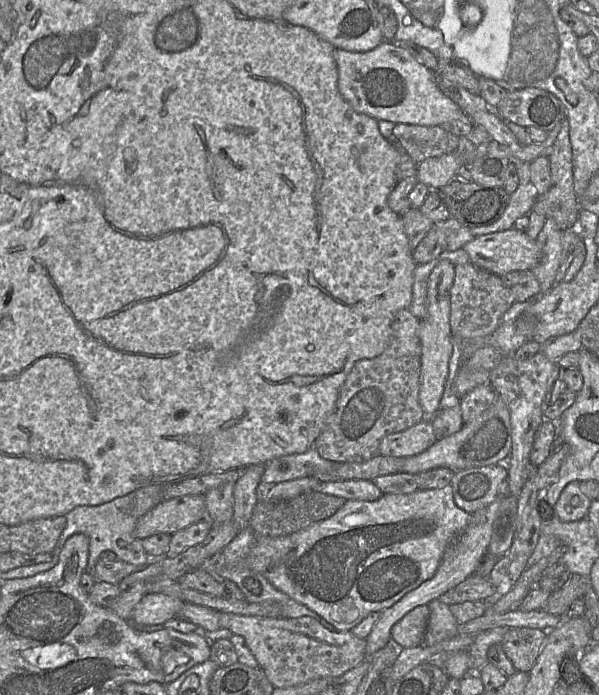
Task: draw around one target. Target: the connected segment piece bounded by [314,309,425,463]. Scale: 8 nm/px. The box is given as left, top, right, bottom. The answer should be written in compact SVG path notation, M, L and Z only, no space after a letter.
M408 309L397 312L391 323L391 339L387 348L377 357L355 362L347 375L336 401L314 446L319 455L336 462L364 462L379 454L381 440L390 434L404 431L425 419L419 403L421 344L418 336L420 320Z

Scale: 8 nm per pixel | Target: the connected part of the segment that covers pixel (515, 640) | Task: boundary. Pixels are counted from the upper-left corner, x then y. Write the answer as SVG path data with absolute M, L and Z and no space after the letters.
M510 628L501 646L518 672L529 673L547 638L547 633L534 628Z

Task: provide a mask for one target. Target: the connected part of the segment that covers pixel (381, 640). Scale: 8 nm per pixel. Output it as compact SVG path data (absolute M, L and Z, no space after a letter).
M506 483L502 488L499 497L488 506L472 513L467 526L455 535L448 543L443 553L440 565L433 577L405 594L391 607L380 612L378 620L366 638L367 659L372 658L391 641L392 627L408 612L418 606L428 605L432 600L439 598L442 594L474 574L479 561L488 551L492 535L492 527L499 510L500 500L508 494L508 483Z

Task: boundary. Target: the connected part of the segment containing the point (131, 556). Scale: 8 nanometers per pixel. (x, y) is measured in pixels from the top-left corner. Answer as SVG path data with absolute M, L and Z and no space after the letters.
M155 484L137 489L125 496L97 506L77 506L67 513L66 526L52 551L52 558L55 559L63 548L66 540L77 533L86 535L89 538L89 557L86 572L94 573L96 563L103 551L114 552L119 560L133 564L141 569L147 566L151 557L143 548L143 541L134 534L138 519L162 502L164 484Z

